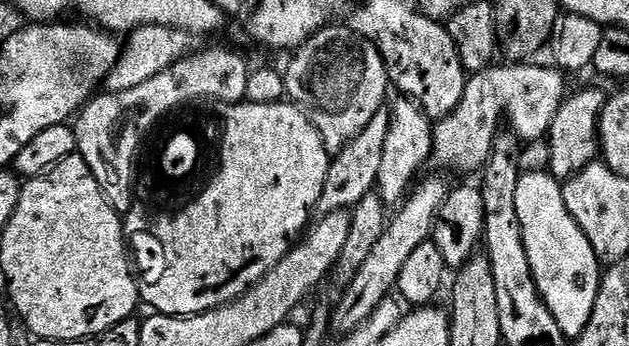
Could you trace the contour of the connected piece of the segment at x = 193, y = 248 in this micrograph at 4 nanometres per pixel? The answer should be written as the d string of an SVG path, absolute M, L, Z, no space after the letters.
M242 101L235 108L227 111L225 117L228 121L225 168L224 173L221 173L220 179L216 182L211 200L193 205L192 209L188 210L188 213L184 213L182 217L177 217L176 222L164 222L164 224L156 224L155 226L155 238L164 244L165 250L169 250L167 272L159 274L159 277L150 282L149 285L142 285L139 294L144 301L145 298L149 302L154 301L152 309L156 313L173 317L189 317L195 314L202 314L208 310L215 310L218 306L226 306L239 295L246 294L259 279L267 276L267 272L271 272L271 268L275 268L275 264L279 264L279 260L283 260L283 256L287 251L292 250L298 239L306 233L307 227L310 225L317 209L319 196L323 192L323 184L327 180L331 156L323 144L321 134L313 127L311 120L305 115L305 111L300 106L290 104L288 101L276 102L275 104L251 104L250 102Z

